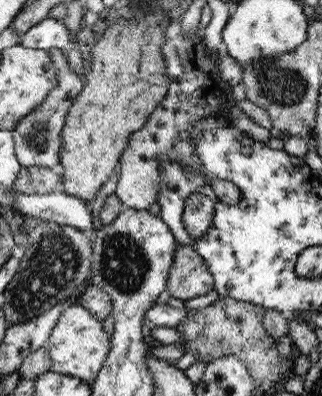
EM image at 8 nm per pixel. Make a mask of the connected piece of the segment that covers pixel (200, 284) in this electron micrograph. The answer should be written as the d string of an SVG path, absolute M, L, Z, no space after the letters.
M178 245L174 266L170 270L169 286L171 296L188 301L213 290L213 273L196 249Z

